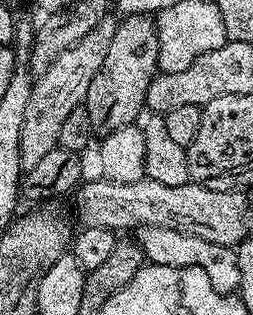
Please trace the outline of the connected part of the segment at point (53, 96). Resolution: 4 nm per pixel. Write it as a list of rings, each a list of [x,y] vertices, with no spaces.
[[[106,18],[94,26],[85,38],[65,50],[53,62],[53,66],[34,81],[21,127],[20,162],[24,169],[37,166],[37,162],[41,162],[41,158],[45,158],[49,150],[59,147],[61,126],[65,123],[65,118],[69,118],[69,114],[73,114],[73,110],[77,110],[84,103],[89,82],[92,82],[105,59],[105,54],[108,53],[116,25],[114,19]]]

